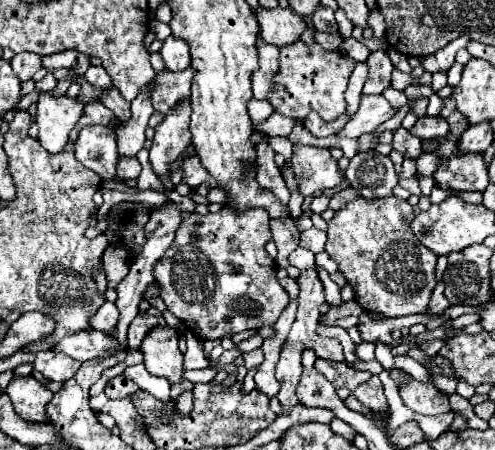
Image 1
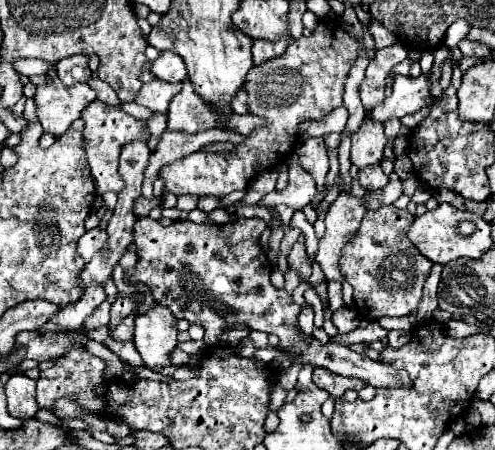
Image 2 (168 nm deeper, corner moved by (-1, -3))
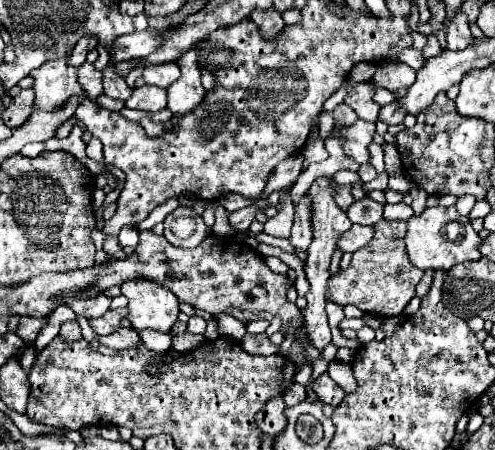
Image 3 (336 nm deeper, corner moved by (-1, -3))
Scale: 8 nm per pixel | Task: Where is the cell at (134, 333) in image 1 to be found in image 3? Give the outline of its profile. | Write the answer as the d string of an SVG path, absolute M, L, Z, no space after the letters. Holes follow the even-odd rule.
M117 309L117 311L107 311L105 317L99 319L89 319L89 325L93 327L93 331L97 335L111 335L113 331L117 331L121 327L121 319L125 317L125 309Z

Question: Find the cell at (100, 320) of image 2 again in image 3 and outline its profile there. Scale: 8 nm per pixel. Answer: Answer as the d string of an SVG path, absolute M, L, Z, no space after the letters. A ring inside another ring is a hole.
M101 293L101 295L95 295L95 297L71 299L67 305L71 307L73 313L83 315L83 317L87 317L87 319L93 319L93 317L103 317L103 315L109 311L111 299Z

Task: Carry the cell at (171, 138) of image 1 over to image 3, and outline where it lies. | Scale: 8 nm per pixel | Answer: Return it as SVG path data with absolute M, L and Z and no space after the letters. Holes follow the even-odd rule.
M191 49L183 57L177 59L177 65L181 69L181 77L173 81L167 89L167 107L173 115L185 115L193 111L197 103L205 97L205 89L201 85L201 65L197 59L197 53Z

